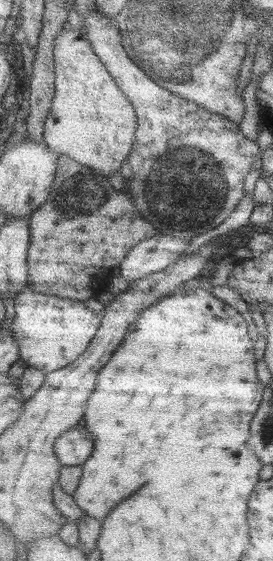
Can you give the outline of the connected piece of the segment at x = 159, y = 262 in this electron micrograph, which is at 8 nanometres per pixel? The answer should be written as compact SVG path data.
M154 235L132 246L120 261L119 278L136 281L157 271L166 269L184 251L188 240L169 235Z

